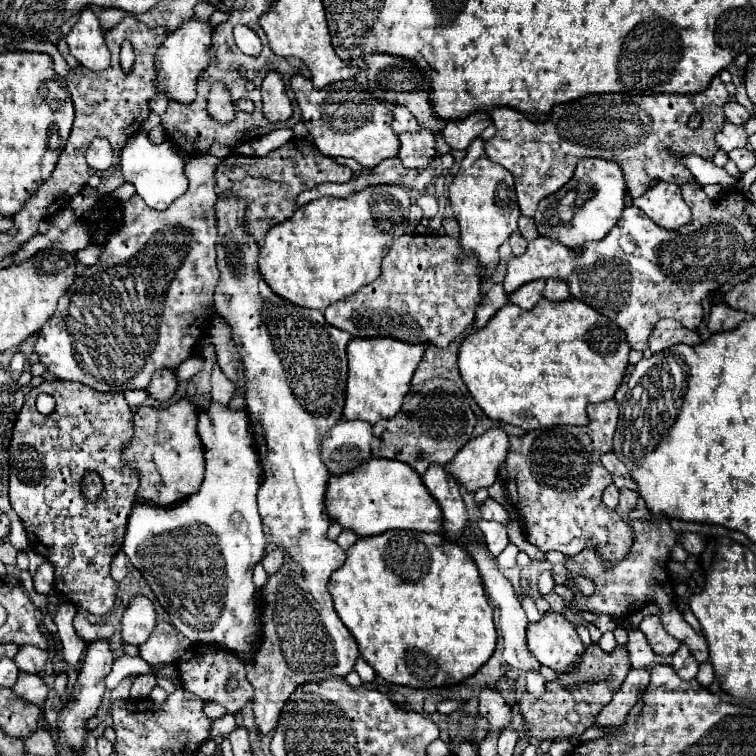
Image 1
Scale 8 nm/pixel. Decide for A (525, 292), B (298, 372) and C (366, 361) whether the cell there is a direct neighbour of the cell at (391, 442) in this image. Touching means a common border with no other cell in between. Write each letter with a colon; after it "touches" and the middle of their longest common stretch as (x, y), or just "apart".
A: apart
B: apart
C: touches (398, 411)

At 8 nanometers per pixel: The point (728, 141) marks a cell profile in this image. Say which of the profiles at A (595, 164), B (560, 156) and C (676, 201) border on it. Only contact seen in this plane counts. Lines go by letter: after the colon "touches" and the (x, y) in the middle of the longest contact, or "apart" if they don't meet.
A: apart
B: touches (715, 134)
C: apart

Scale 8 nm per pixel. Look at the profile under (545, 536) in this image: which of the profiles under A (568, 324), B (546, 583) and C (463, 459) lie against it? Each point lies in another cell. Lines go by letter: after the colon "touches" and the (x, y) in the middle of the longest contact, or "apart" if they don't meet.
A: touches (574, 424)
B: apart
C: touches (509, 449)

